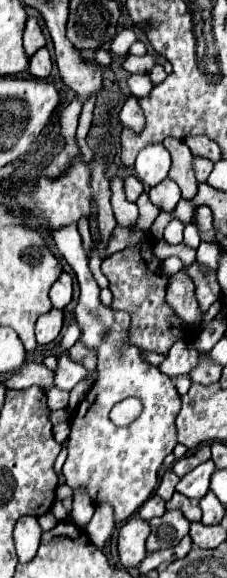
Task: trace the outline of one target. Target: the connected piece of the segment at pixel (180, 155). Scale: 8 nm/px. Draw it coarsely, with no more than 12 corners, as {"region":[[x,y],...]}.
{"region":[[166,139],[172,157],[168,177],[180,187],[182,199],[194,199],[190,149],[180,139]]}

